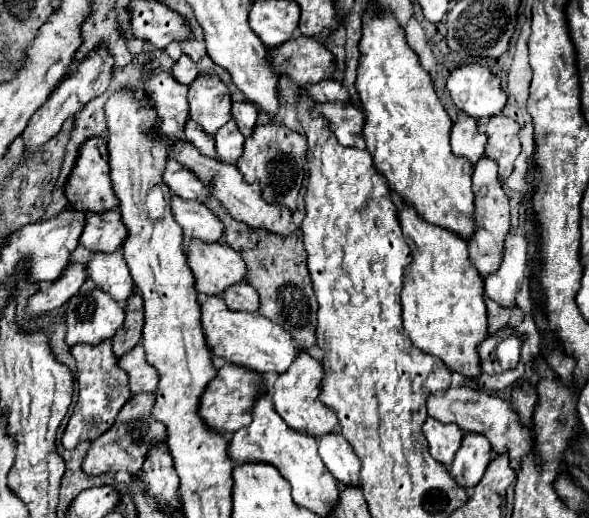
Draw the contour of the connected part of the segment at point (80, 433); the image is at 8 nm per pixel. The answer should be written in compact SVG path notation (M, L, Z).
M106 339L104 343L98 345L74 345L72 355L76 359L76 367L80 375L80 397L68 421L68 427L62 435L62 445L66 449L74 449L80 441L94 441L104 431L108 431L118 411L132 395L128 387L128 375L124 369L120 369L118 359L112 353L112 339Z

